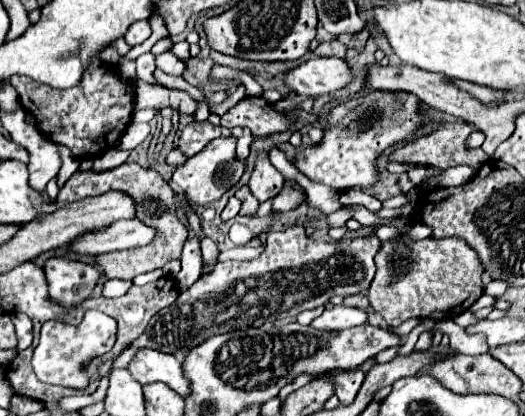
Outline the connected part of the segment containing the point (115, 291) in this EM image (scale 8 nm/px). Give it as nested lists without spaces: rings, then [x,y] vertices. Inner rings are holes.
[[[106,280],[102,286],[102,296],[104,298],[120,298],[128,292],[130,286],[132,286],[132,282],[128,282],[128,280]]]

